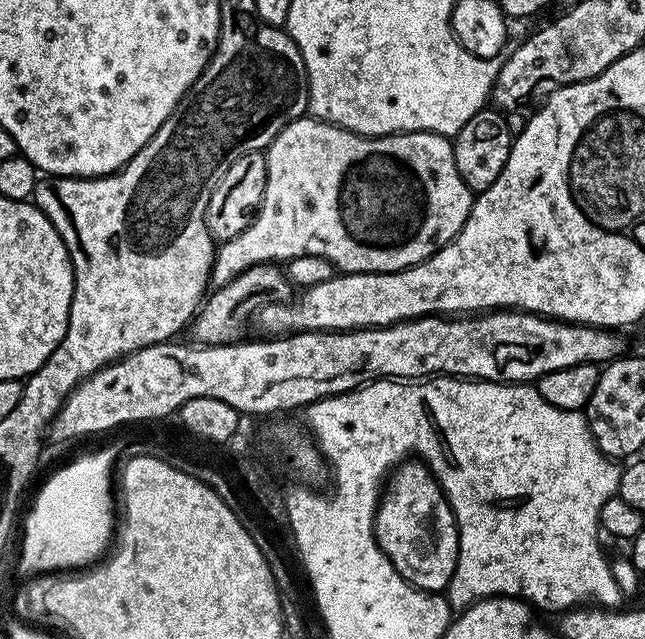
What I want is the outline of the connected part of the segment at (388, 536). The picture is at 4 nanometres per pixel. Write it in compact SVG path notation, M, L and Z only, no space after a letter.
M409 458L397 464L390 473L390 479L383 489L380 503L376 505L376 541L378 546L390 558L394 570L402 579L421 588L423 592L443 593L452 583L452 575L458 562L460 549L460 531L456 528L456 516L440 489L440 483L432 475L427 464Z

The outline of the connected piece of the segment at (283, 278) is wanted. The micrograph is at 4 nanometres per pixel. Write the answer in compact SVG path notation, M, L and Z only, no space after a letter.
M275 263L256 264L252 268L247 268L230 283L219 285L215 291L203 301L190 325L190 333L192 332L193 336L191 339L200 346L235 344L245 339L247 332L244 331L248 328L248 319L251 316L253 319L267 304L282 304L291 301L294 296L294 288L285 269Z

